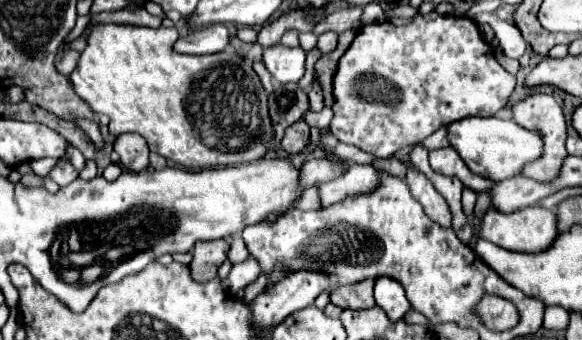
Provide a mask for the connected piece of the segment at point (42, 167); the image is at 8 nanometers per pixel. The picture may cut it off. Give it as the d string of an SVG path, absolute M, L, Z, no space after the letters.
M65 153L63 158L55 159L55 158L43 158L39 160L35 160L31 163L31 167L34 173L45 176L50 170L58 163L59 160L70 160L70 155Z

